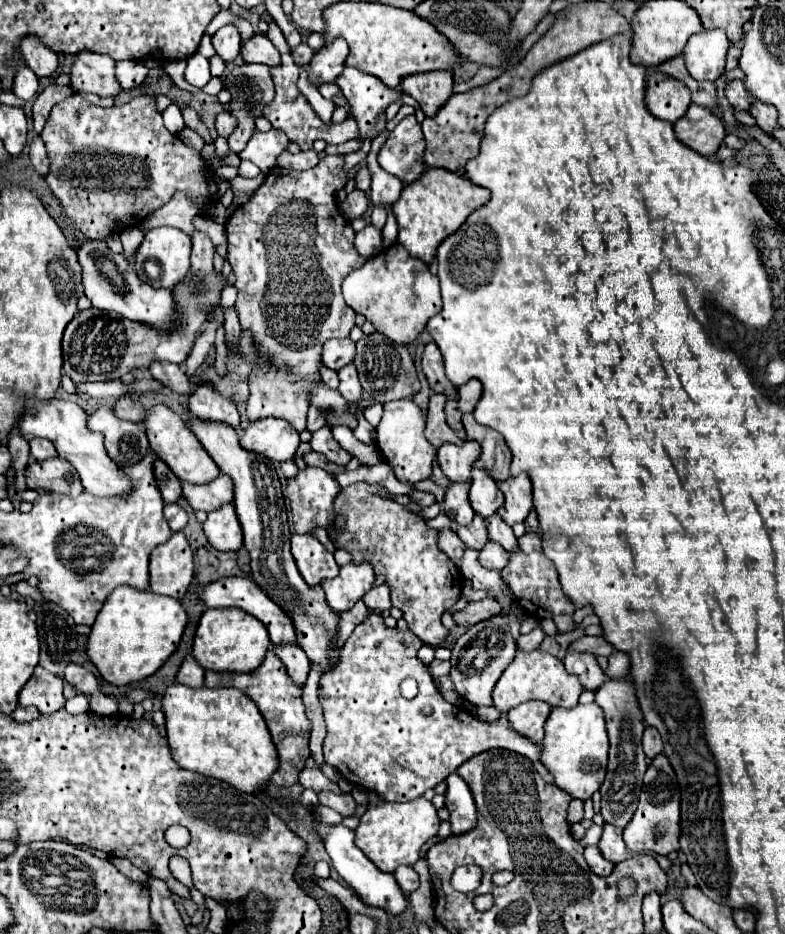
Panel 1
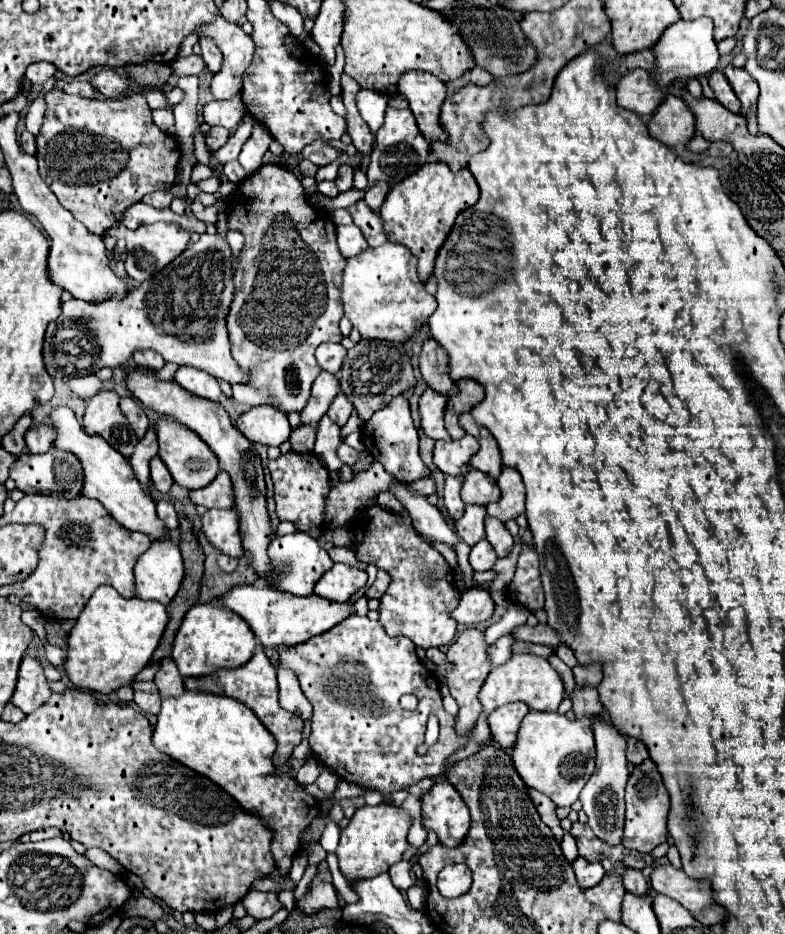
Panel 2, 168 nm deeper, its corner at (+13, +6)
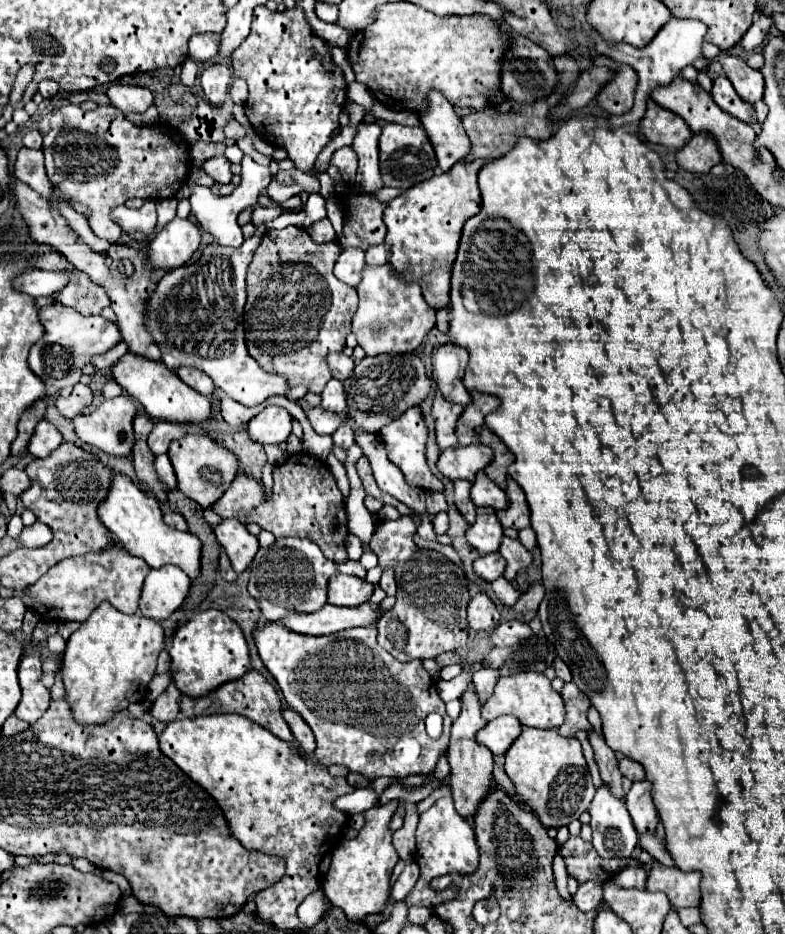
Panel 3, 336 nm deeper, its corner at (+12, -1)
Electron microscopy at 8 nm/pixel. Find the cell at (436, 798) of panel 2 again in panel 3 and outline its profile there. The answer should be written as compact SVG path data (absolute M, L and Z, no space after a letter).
M440 797L426 813L420 815L418 829L416 829L416 853L414 861L420 867L420 879L416 887L408 893L406 905L418 905L428 907L434 913L434 907L440 903L438 893L430 889L430 881L434 877L446 875L446 873L458 873L458 875L470 875L478 867L478 845L474 837L474 829L470 823L466 823L464 817L460 817L454 809L452 797Z

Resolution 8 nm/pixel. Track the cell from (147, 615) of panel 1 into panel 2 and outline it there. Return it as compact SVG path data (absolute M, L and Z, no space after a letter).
M107 584L99 586L69 634L65 670L71 682L79 688L91 688L103 694L131 684L133 676L151 662L167 622L169 616L163 604L139 600L137 596L123 598Z

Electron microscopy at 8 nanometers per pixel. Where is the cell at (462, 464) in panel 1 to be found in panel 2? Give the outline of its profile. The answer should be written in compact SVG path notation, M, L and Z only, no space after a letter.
M465 434L459 440L435 442L433 462L445 476L461 476L467 472L469 458L479 450L479 442Z

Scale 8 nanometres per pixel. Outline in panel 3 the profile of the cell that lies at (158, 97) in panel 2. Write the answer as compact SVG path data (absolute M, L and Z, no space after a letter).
M112 85L106 95L114 103L114 107L120 109L122 113L128 113L128 111L144 113L154 103L154 97L152 97L152 93L146 87Z

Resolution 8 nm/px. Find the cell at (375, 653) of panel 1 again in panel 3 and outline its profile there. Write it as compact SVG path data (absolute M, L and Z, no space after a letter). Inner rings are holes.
M266 623L264 627L256 627L254 629L254 641L256 641L256 647L258 647L258 655L262 659L262 663L266 665L266 669L270 671L270 675L276 679L276 683L280 685L282 693L284 693L284 699L286 703L310 725L314 737L316 737L316 751L314 751L314 759L318 763L322 763L324 767L330 767L330 765L346 765L350 771L358 771L362 775L366 775L370 781L372 779L378 779L378 777L390 777L390 779L400 779L400 777L406 777L406 775L412 775L412 773L430 773L434 769L434 765L438 763L440 755L448 749L448 737L450 737L450 725L452 725L452 719L446 715L444 711L444 703L440 701L438 697L438 691L436 691L436 683L432 681L432 677L428 675L428 671L422 667L422 661L414 659L410 663L400 663L396 661L392 655L388 655L388 651L384 651L378 641L376 641L376 627L358 627L358 629L346 629L346 631L338 631L338 633L332 633L332 635L326 635L326 637L312 637L312 635L296 635L292 631L288 631L286 627L278 627L276 623ZM428 713L440 713L442 719L444 719L444 727L442 727L442 735L438 739L430 739L426 729L424 729L424 719Z

